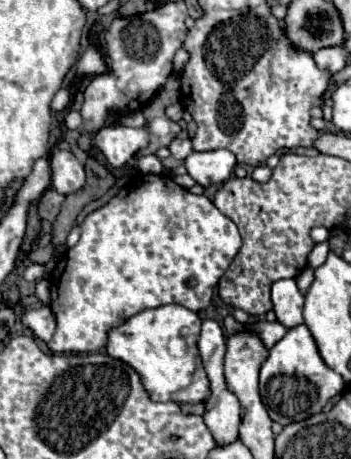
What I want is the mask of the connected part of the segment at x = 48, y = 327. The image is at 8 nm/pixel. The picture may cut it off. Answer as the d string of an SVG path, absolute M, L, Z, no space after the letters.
M23 310L21 322L33 330L37 338L49 342L55 332L55 316L51 310Z

